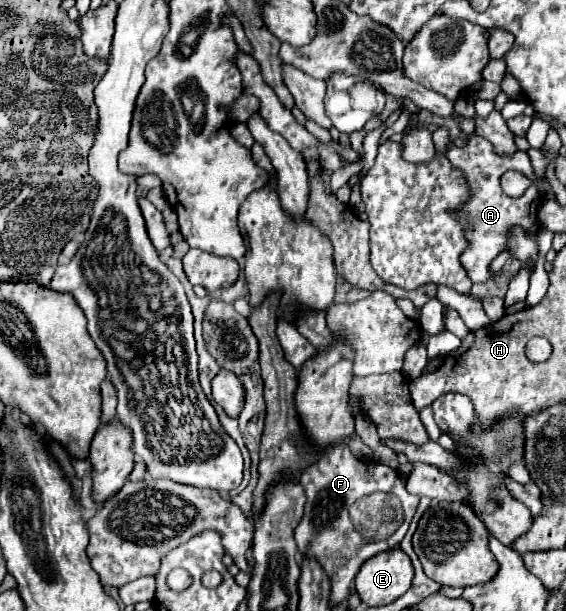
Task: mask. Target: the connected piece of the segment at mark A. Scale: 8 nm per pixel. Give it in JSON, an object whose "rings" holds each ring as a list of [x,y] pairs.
{"rings":[[[474,134],[468,138],[466,146],[452,146],[448,150],[448,158],[450,162],[454,162],[456,168],[460,168],[464,172],[464,176],[468,178],[470,190],[474,190],[472,200],[464,204],[464,210],[460,212],[460,216],[468,216],[470,220],[466,220],[468,224],[468,238],[470,238],[470,246],[468,250],[462,254],[462,264],[468,270],[468,276],[472,282],[488,282],[494,272],[490,272],[490,262],[506,250],[506,238],[508,232],[514,226],[522,226],[530,234],[535,233],[539,228],[538,222],[538,204],[540,204],[540,192],[538,186],[532,184],[526,194],[518,197],[506,196],[500,188],[500,174],[508,172],[508,170],[518,170],[522,172],[526,178],[530,178],[532,182],[536,180],[532,166],[530,166],[530,158],[526,152],[514,152],[512,156],[504,156],[504,154],[496,154],[494,148],[490,146],[490,142],[486,142],[486,138]]]}

